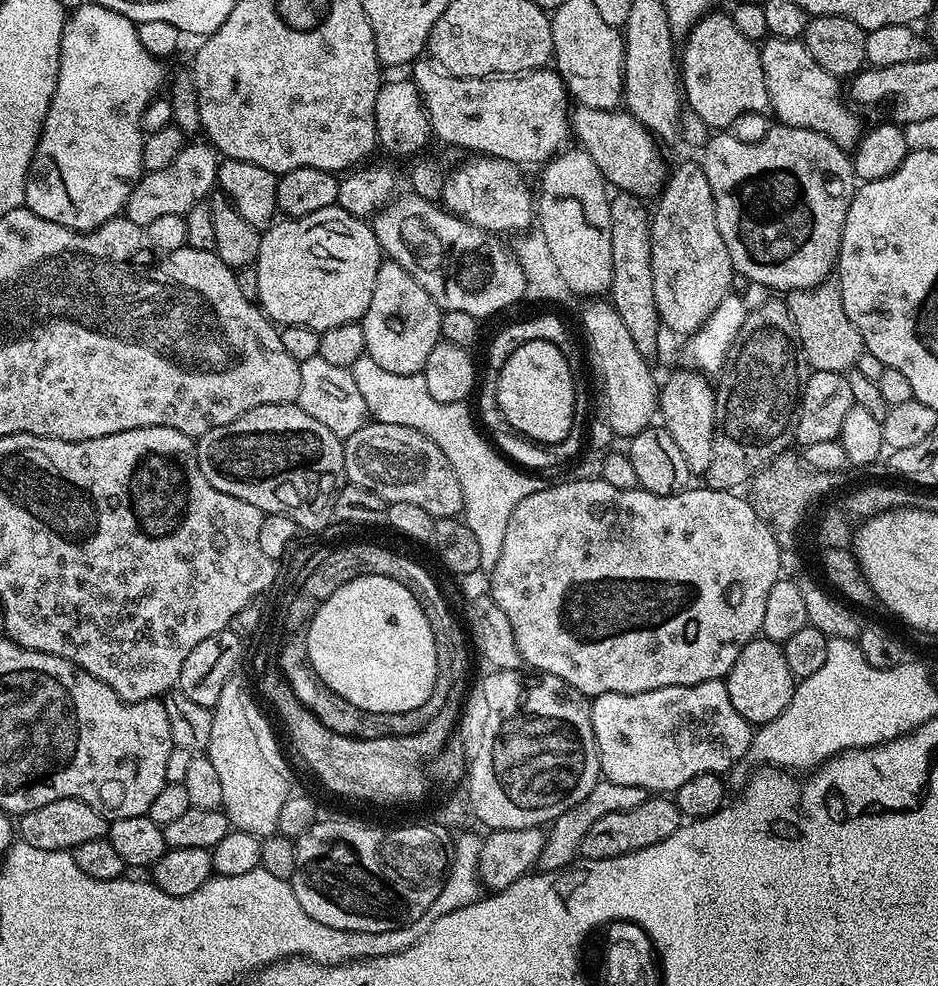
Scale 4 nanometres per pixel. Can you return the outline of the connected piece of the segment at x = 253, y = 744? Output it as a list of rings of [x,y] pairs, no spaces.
[[[233,674],[226,682],[226,686],[222,686],[222,694],[218,697],[216,707],[211,709],[211,714],[210,742],[206,755],[218,773],[222,786],[222,811],[228,815],[229,825],[235,831],[249,832],[261,838],[273,835],[278,826],[278,813],[282,811],[286,798],[294,792],[292,776],[288,773],[288,764],[284,761],[279,746],[276,745],[276,736],[272,733],[267,718],[252,701],[252,692],[244,685],[240,674]]]

